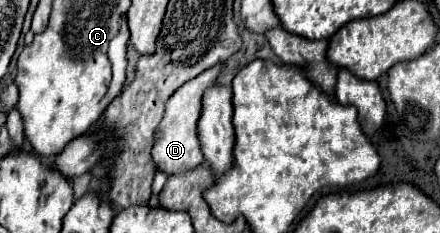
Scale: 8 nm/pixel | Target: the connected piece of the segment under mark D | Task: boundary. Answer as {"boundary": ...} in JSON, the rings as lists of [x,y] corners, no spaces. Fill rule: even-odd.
{"boundary":[[[221,65],[197,75],[197,79],[191,79],[185,85],[181,85],[167,101],[167,111],[163,115],[161,125],[157,127],[155,145],[153,145],[153,163],[157,165],[157,171],[163,171],[171,177],[171,175],[191,171],[203,163],[199,139],[197,139],[197,121],[201,115],[201,97],[205,93],[205,89],[209,89],[211,85],[217,83],[219,73],[221,73]]]}

